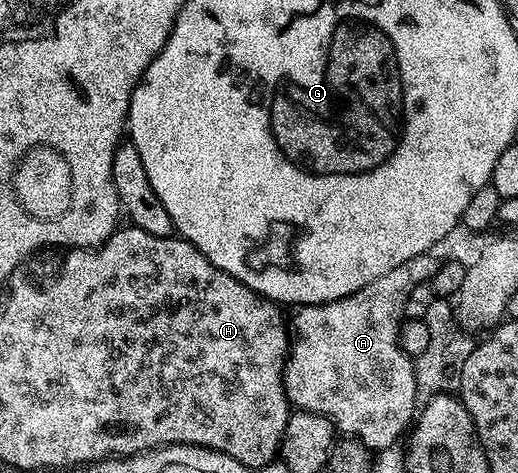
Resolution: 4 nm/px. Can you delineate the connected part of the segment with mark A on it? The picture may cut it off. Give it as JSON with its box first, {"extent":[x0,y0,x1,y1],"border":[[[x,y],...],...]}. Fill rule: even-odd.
{"extent":[282,252,440,451],"border":[[[433,252],[416,255],[416,259],[392,267],[388,275],[380,275],[380,279],[368,283],[368,287],[360,287],[360,291],[344,299],[303,305],[295,312],[298,314],[294,321],[292,317],[292,340],[286,369],[282,372],[282,386],[295,410],[327,417],[339,434],[354,438],[371,451],[391,448],[397,442],[394,440],[411,428],[420,390],[414,374],[414,361],[398,342],[398,327],[406,317],[404,303],[408,303],[408,295],[436,275],[440,261],[434,256]]]}

